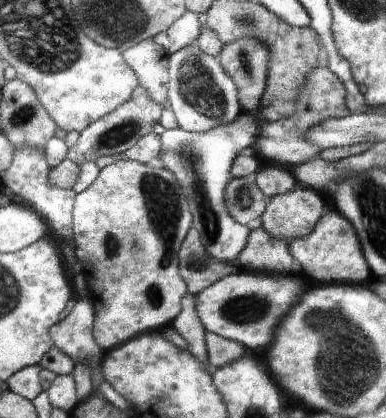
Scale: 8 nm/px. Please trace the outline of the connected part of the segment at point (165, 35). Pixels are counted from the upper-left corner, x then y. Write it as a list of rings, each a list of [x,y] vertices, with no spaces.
[[[186,11],[154,38],[154,42],[170,55],[197,41],[204,26],[198,20],[199,15]]]

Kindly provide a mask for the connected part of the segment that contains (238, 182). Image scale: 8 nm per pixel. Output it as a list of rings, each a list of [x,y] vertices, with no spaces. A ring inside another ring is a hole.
[[[256,175],[233,178],[224,192],[224,206],[238,224],[246,225],[260,218],[270,202],[271,198],[265,198],[256,186]]]

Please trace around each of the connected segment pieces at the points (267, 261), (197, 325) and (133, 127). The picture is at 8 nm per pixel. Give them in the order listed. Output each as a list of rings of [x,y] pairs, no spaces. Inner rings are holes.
[[[262,226],[249,230],[248,242],[236,264],[241,270],[262,274],[289,274],[297,270],[289,242],[272,238]]]
[[[189,293],[184,296],[180,314],[173,320],[172,326],[188,342],[187,350],[189,354],[194,354],[196,360],[200,360],[202,364],[208,365],[208,353],[205,341],[207,330],[204,328],[204,324],[200,322],[200,318],[198,318],[194,298],[196,298],[196,295]]]
[[[138,86],[131,100],[123,103],[122,106],[105,115],[102,119],[98,119],[86,130],[79,132],[78,142],[68,148],[66,158],[80,166],[80,170],[84,174],[86,166],[88,164],[92,166],[92,162],[96,162],[100,156],[122,154],[122,152],[138,143],[143,136],[152,133],[152,128],[160,122],[161,112],[162,106],[156,104],[156,100],[152,100],[148,90]]]

